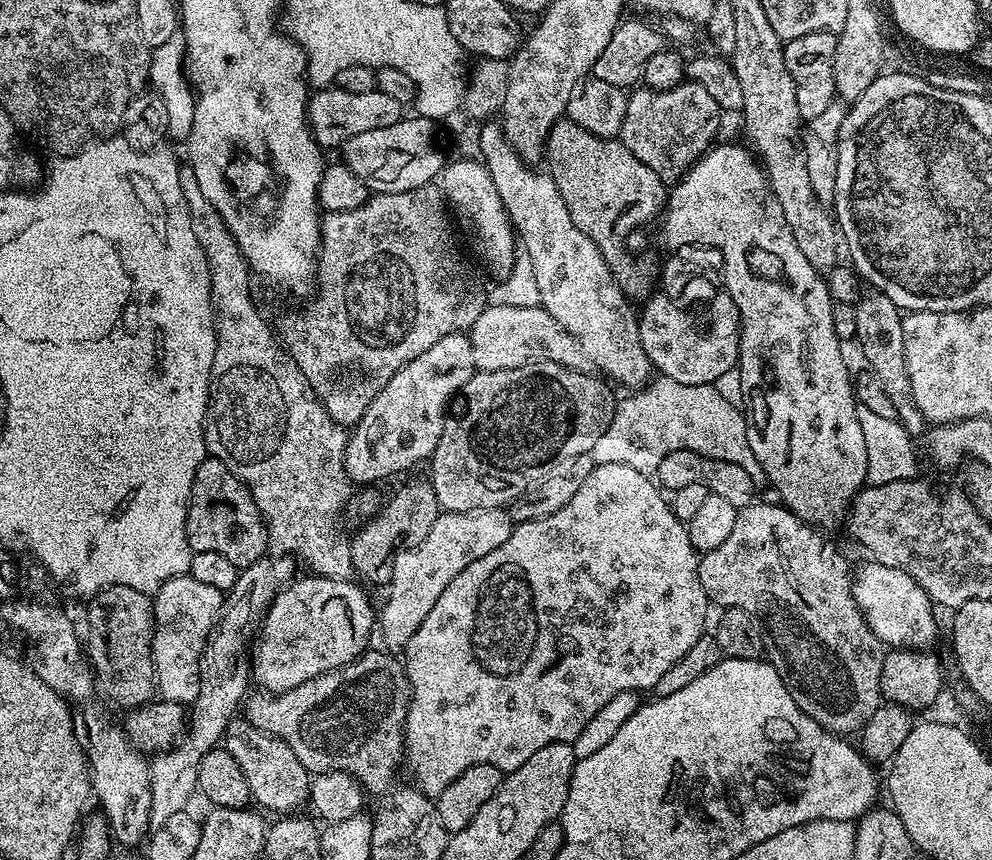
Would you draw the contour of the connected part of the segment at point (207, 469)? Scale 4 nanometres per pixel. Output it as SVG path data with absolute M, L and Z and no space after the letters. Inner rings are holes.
M217 456L205 458L198 466L198 474L194 474L186 514L186 538L193 552L222 554L238 570L249 568L269 551L268 531L250 490Z

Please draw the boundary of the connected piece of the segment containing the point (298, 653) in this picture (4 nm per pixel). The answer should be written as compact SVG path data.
M304 574L301 580L293 579L272 599L272 604L259 621L260 641L256 644L256 661L250 664L251 679L257 680L263 691L273 694L285 692L364 655L369 647L368 639L371 636L373 639L378 616L374 611L374 604L372 608L367 594L359 588L361 585L352 583L351 579L328 580L324 576Z

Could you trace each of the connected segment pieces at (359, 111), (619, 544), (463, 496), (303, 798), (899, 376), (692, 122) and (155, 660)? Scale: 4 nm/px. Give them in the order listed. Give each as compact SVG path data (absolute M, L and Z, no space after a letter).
M329 86L313 91L308 97L308 126L312 136L320 144L321 149L339 149L350 138L358 134L366 134L366 130L382 130L382 126L394 126L402 118L402 105L394 98L388 97L381 92L371 92L370 94L350 94L346 90L335 86Z
M622 462L596 464L590 470L590 478L586 478L586 482L582 482L578 494L574 494L574 498L570 498L570 502L566 502L566 506L562 506L562 510L558 510L557 513L550 514L548 517L517 523L512 529L510 538L506 538L506 542L502 542L502 546L498 546L498 550L490 550L490 554L486 554L486 558L478 558L478 562L470 562L470 566L466 566L466 570L462 570L462 574L458 574L458 578L454 578L454 582L450 582L450 586L446 586L446 590L442 590L442 598L438 598L438 602L434 602L434 610L430 610L430 614L426 614L426 622L422 622L422 626L418 626L418 634L414 634L414 638L410 638L407 648L403 649L402 663L404 672L408 675L408 687L410 689L408 713L404 723L406 768L409 768L416 775L417 781L415 780L415 783L420 791L429 798L435 798L442 794L442 790L446 790L446 786L450 786L450 782L454 782L454 778L458 778L458 774L462 774L462 770L470 770L470 766L489 764L497 768L498 771L507 774L513 772L518 766L522 766L522 762L526 762L526 758L530 758L530 754L538 754L538 750L542 750L542 746L576 742L576 739L587 730L588 723L619 692L632 692L635 688L655 689L658 678L662 678L662 674L666 674L666 670L670 670L670 666L674 666L674 662L678 662L678 658L682 658L682 654L686 654L686 650L690 650L690 646L694 646L694 642L698 642L701 636L705 635L704 623L708 620L708 608L710 609L710 601L700 581L700 556L696 547L690 542L690 534L685 521L678 519L672 513L672 505L666 499L665 493L658 487L657 481L649 473L634 470L634 466Z
M554 362L527 364L526 366L518 366L514 370L494 370L493 372L477 370L473 372L472 377L466 382L466 386L460 388L458 398L453 399L450 405L451 414L444 417L438 446L432 451L430 457L430 465L432 464L430 483L441 509L445 512L469 512L470 510L482 510L483 508L504 508L513 502L519 501L525 495L526 492L524 491L527 488L533 487L535 489L549 473L563 466L566 458L574 458L578 454L591 452L594 442L598 442L598 438L602 438L606 426L610 426L610 422L616 413L618 400L617 397L612 397L612 392L608 387L610 387L610 384L607 379L601 378L591 371L563 368Z
M247 722L238 724L227 733L226 747L246 778L249 797L255 803L257 800L261 809L280 812L276 814L292 814L303 809L300 807L303 804L305 807L310 800L310 774L302 762L298 762L298 754L294 754L294 750L277 736L258 730Z
M872 290L869 293L869 296L868 293L861 295L855 304L858 318L856 340L864 351L864 360L868 363L865 365L875 374L878 382L882 382L886 394L890 394L890 402L894 402L896 419L911 437L919 437L925 431L926 421L912 397L910 378L904 362L904 316L896 303L883 296L881 292Z
M685 82L674 86L674 90L661 92L640 86L629 91L627 97L626 118L622 118L618 139L634 158L638 158L638 162L650 166L650 170L665 182L683 178L717 143L716 131L720 128L722 113L718 102L714 102L702 86Z
M190 575L170 578L155 592L152 602L152 667L154 688L160 700L185 706L196 701L202 683L202 661L206 656L204 647L208 644L208 631L217 627L225 604L225 593L214 586L203 585Z

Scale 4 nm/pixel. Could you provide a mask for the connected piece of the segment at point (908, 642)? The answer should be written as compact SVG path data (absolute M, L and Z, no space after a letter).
M867 562L855 569L852 593L881 644L897 648L927 649L936 640L936 616L932 600L910 574L885 564Z

